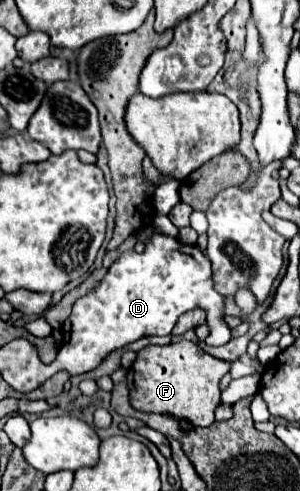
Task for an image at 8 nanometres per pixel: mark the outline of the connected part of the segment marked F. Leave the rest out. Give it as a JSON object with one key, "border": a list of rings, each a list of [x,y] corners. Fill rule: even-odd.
{"border":[[[175,340],[167,346],[147,346],[137,352],[133,366],[127,372],[127,388],[131,406],[141,412],[175,414],[189,420],[193,426],[211,426],[213,412],[219,406],[219,380],[229,372],[231,362],[209,356],[191,340]]]}

